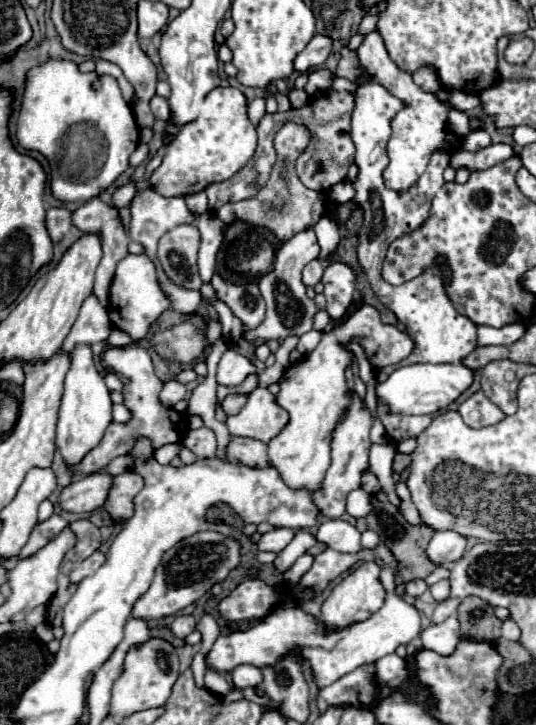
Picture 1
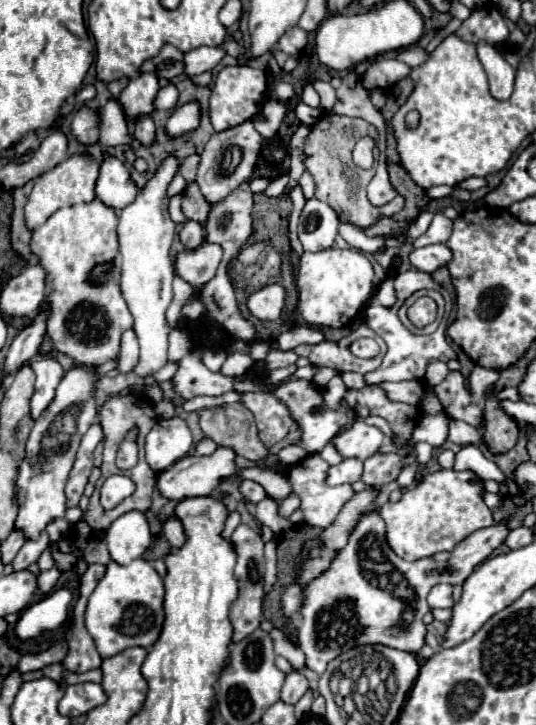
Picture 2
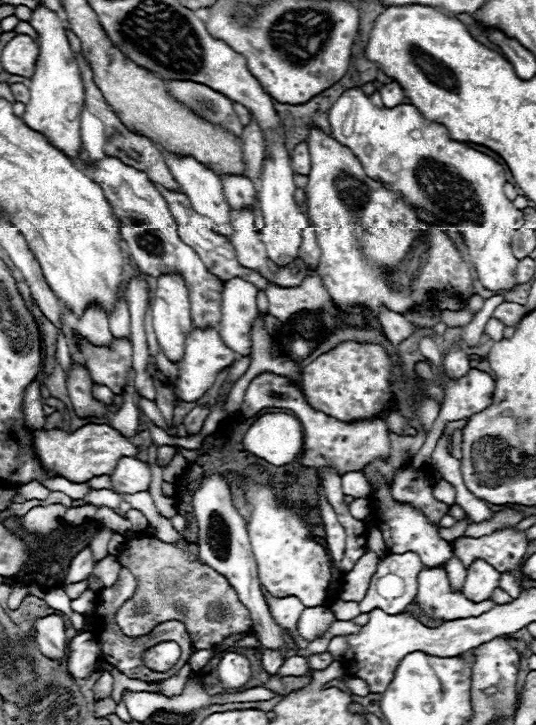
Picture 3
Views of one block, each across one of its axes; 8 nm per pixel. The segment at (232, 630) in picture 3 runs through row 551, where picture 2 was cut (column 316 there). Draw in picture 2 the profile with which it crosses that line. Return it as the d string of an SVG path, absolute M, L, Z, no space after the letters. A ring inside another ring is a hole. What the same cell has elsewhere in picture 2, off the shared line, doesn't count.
M324 114L318 118L316 124L310 126L310 136L306 140L306 168L312 172L316 180L316 198L330 204L336 214L342 220L354 222L360 230L374 224L380 216L392 216L404 208L404 196L396 196L392 202L384 204L382 208L372 206L366 196L366 186L374 178L374 170L362 170L352 162L352 150L358 136L378 136L378 130L362 120L362 118L350 118L350 116L338 116L338 114Z

